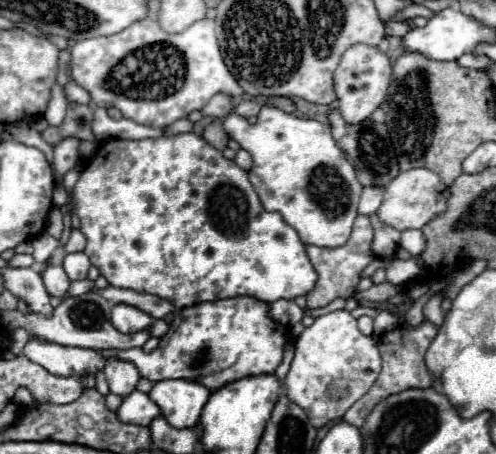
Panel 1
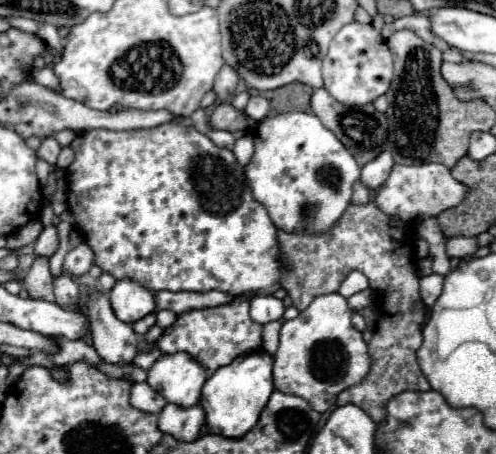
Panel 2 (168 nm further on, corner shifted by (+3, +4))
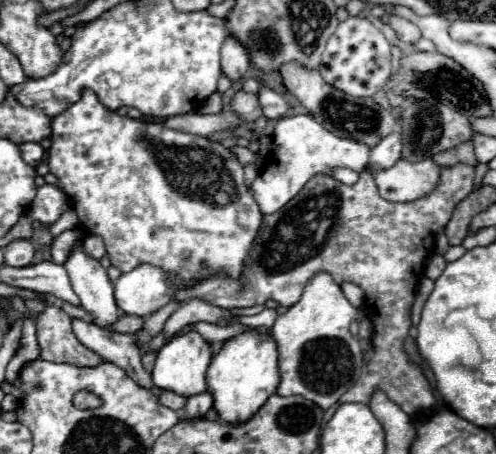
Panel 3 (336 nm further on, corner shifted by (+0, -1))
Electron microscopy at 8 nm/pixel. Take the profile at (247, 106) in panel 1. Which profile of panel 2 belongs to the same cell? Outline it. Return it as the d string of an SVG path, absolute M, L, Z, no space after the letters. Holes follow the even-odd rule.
M253 96L245 108L245 114L257 122L263 120L267 116L267 112L269 112L269 100L263 96Z

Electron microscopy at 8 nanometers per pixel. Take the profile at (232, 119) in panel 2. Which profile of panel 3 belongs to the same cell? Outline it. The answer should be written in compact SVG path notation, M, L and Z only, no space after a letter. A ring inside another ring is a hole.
M238 91L232 97L230 105L232 105L232 113L236 113L240 119L258 119L262 115L258 97L250 95L250 93L244 93L244 91Z

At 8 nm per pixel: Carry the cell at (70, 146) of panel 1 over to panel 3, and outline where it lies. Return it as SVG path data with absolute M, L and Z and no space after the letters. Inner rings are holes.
M26 143L26 145L20 145L20 149L22 149L22 157L32 167L38 167L42 157L44 157L44 153L46 153L46 149L40 143Z

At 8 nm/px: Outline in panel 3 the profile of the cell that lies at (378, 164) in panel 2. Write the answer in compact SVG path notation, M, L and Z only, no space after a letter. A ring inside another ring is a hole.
M392 133L372 149L368 167L378 167L378 171L382 171L382 167L392 167L400 159L400 151L402 151L400 135Z

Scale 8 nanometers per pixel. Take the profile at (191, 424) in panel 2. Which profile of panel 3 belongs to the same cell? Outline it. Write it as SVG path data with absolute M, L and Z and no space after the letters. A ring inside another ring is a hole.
M208 391L200 395L192 395L188 397L186 407L182 407L180 419L202 419L210 407L212 407L212 395Z

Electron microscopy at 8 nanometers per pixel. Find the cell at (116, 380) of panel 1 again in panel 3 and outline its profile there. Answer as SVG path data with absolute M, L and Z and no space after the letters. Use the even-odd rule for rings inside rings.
M78 243L64 267L70 275L74 293L80 297L80 307L94 319L94 323L102 329L116 323L120 311L114 301L114 285L100 261L88 257Z

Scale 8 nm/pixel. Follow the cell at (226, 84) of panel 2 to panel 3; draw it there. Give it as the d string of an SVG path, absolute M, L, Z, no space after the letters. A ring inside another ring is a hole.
M226 37L222 45L222 73L230 81L240 81L248 69L250 61L246 49L234 37Z

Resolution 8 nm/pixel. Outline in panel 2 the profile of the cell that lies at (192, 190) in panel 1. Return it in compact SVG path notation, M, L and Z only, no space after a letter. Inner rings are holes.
M163 124L145 130L83 130L79 132L71 148L75 150L75 158L67 168L67 184L69 184L69 212L75 216L75 228L79 234L83 232L85 242L95 252L95 264L101 266L103 272L113 274L119 278L135 278L143 282L143 286L159 292L159 290L189 290L189 292L207 292L207 290L223 290L235 296L239 294L273 294L279 288L279 274L281 274L281 258L279 258L279 242L277 242L277 228L271 222L265 206L257 202L251 194L251 188L245 180L243 166L235 160L233 152L227 148L215 146L205 134L195 128L181 126L181 124Z

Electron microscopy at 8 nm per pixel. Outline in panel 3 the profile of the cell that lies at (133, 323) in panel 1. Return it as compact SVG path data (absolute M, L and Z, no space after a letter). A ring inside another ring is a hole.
M140 265L130 273L122 273L114 283L114 297L116 297L118 309L126 315L138 315L138 317L148 317L158 309L162 309L166 303L170 303L172 291L174 289L166 285L166 273L152 265Z

